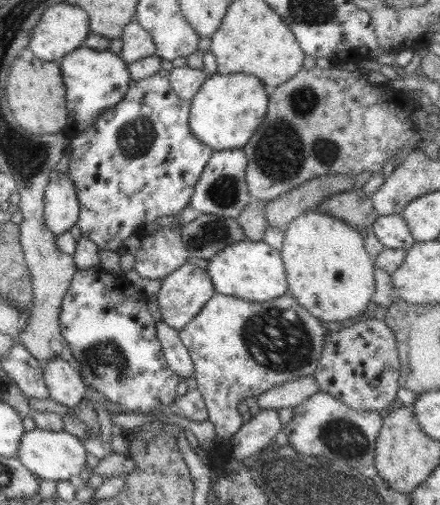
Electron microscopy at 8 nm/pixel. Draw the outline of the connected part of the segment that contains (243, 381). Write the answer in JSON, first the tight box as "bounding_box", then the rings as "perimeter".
{"bounding_box":[178,293,329,445],"perimeter":[[[219,293],[209,299],[196,317],[178,331],[178,335],[193,360],[192,376],[196,379],[197,390],[202,394],[208,409],[208,420],[213,422],[216,445],[232,439],[242,426],[243,420],[237,407],[243,400],[254,402],[273,386],[314,375],[329,329],[288,295],[263,303]]]}

